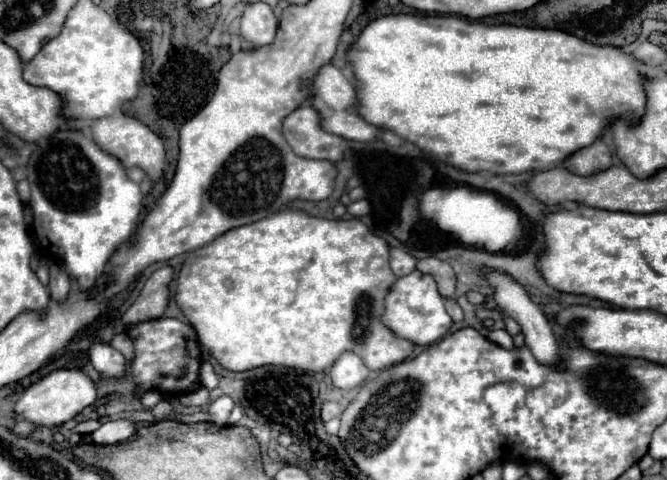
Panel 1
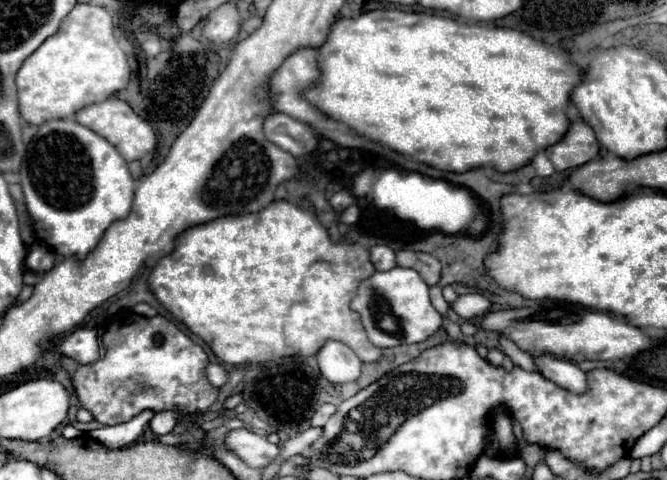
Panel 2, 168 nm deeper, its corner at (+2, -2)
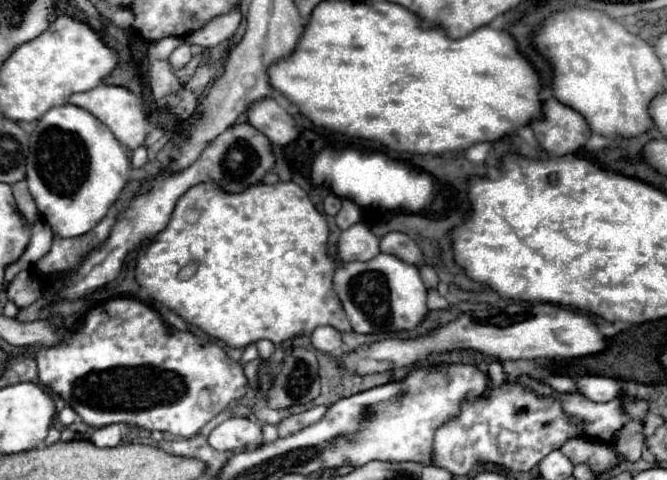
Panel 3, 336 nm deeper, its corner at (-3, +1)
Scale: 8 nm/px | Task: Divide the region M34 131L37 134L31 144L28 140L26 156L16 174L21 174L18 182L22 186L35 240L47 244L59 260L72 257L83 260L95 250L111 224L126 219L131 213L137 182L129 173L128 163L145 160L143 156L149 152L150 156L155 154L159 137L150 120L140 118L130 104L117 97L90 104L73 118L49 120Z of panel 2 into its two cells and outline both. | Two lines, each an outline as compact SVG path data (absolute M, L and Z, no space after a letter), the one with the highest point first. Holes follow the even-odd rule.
M110 97L110 99L104 100L103 103L90 104L90 106L79 110L73 118L83 124L83 126L86 126L86 128L90 128L92 132L99 134L107 142L113 144L127 163L143 161L145 160L143 157L145 154L151 152L151 156L157 150L159 137L152 125L150 125L150 120L140 118L133 111L130 104L120 100L120 98Z
M74 118L49 120L34 131L37 131L37 134L31 140L31 144L28 140L26 156L16 174L21 174L18 182L22 186L35 240L47 244L59 260L72 257L83 260L95 250L103 238L103 233L111 224L129 216L137 182L131 177L128 163L115 146Z

